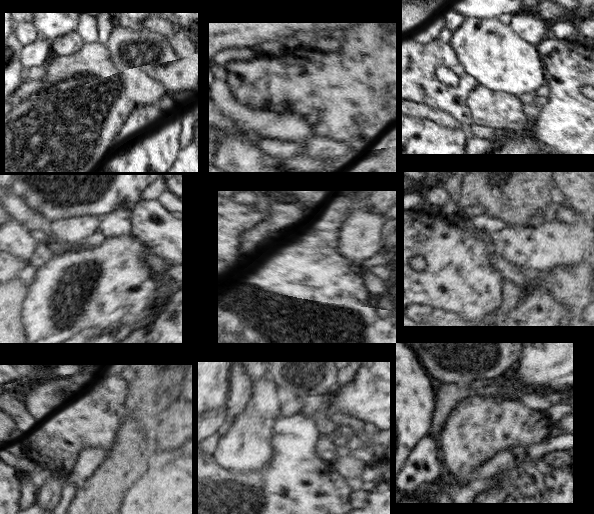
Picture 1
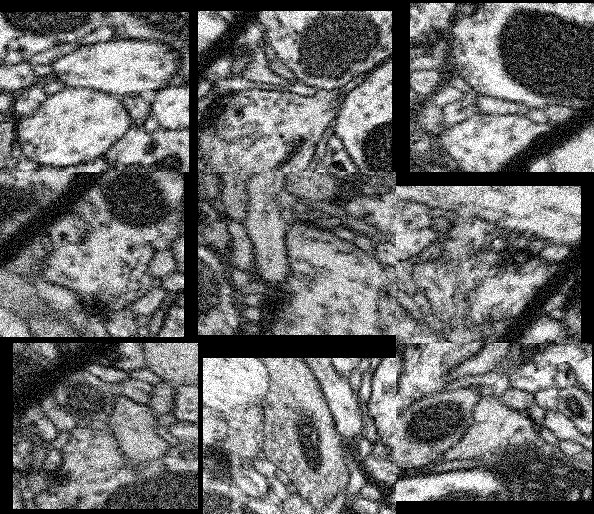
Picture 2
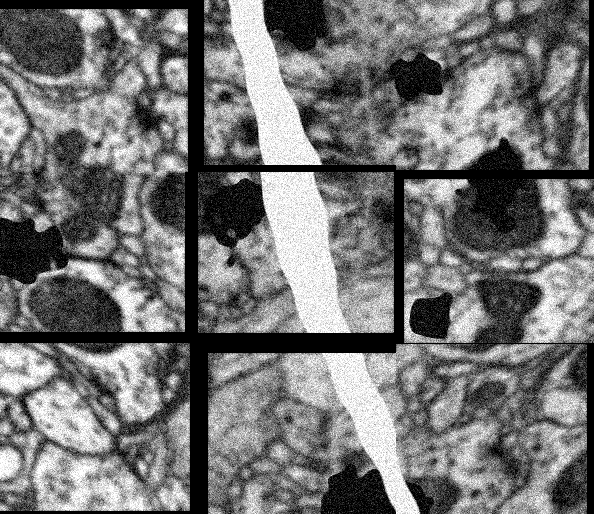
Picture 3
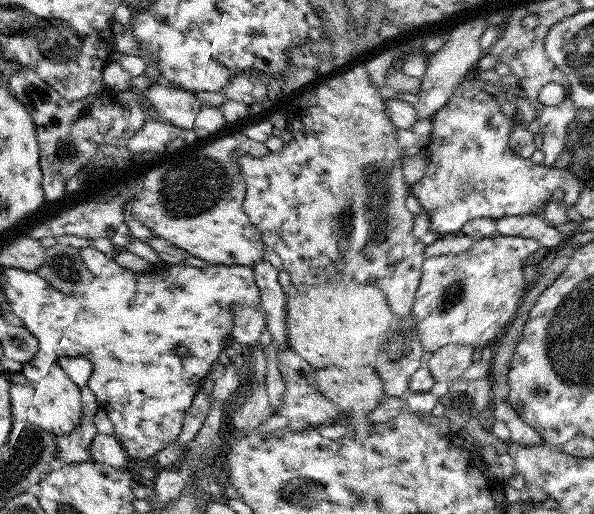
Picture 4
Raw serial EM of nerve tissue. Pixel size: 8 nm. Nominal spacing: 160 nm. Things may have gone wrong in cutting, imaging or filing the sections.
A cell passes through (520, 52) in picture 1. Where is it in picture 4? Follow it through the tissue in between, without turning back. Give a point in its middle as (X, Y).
(49, 399)

